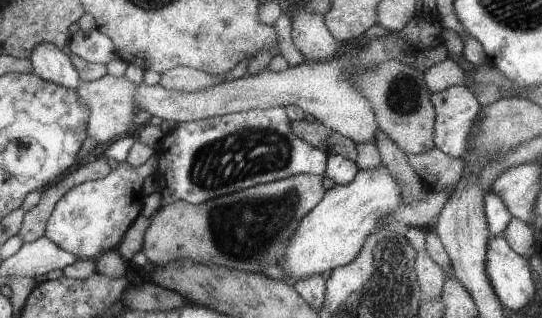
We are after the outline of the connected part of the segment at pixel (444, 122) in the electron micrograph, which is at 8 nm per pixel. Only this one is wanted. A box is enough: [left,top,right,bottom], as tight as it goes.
[431,84,482,157]

